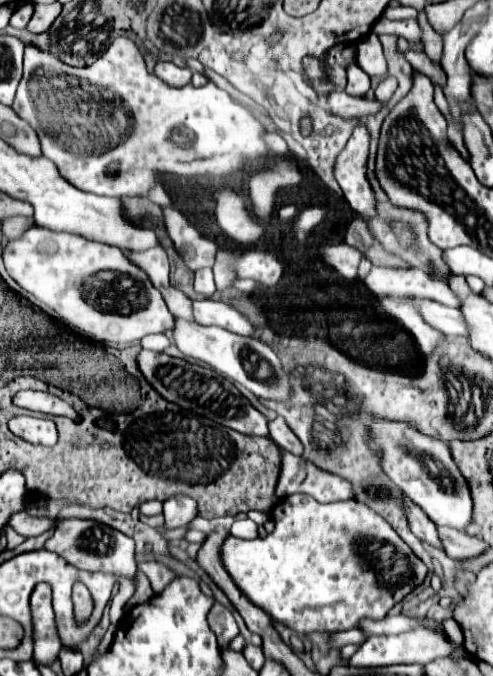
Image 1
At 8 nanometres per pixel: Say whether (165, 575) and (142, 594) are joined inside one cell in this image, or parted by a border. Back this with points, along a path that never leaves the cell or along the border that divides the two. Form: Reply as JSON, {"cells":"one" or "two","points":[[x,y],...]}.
{"cells":"two","points":[[138,571],[142,571],[149,578],[149,583],[152,585],[155,595]]}

